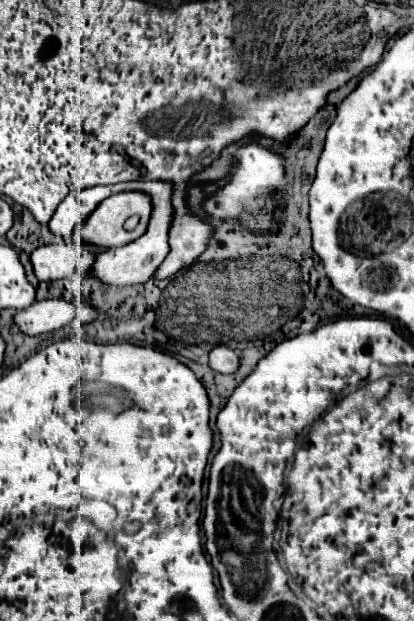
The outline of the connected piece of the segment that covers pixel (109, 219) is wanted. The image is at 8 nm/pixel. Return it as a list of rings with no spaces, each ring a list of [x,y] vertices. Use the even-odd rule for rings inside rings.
[[[128,191],[128,193],[118,193],[118,195],[112,195],[108,199],[104,199],[96,211],[88,217],[88,221],[84,221],[78,229],[78,235],[82,235],[88,243],[94,243],[94,245],[102,245],[102,247],[122,247],[134,239],[138,239],[140,235],[146,233],[148,229],[148,221],[150,221],[150,211],[152,211],[152,201],[150,201],[150,195],[142,193],[142,191]],[[132,215],[138,215],[140,217],[140,223],[134,231],[126,231],[124,229],[124,221]]]

